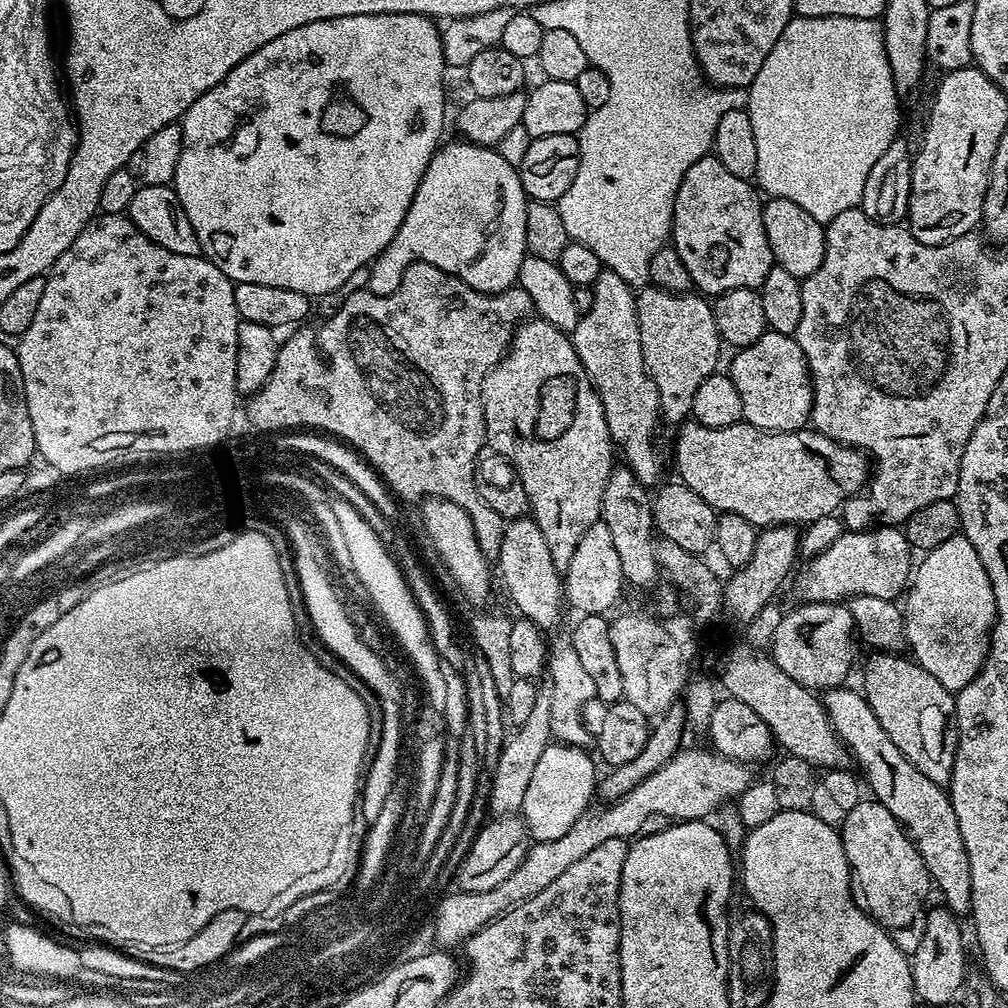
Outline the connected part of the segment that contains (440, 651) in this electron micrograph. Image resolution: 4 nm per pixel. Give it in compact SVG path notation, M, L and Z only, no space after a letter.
M336 488L331 493L346 502L350 502L350 506L354 506L354 510L358 510L358 514L362 514L362 518L366 518L366 522L374 530L374 534L378 534L378 538L386 546L388 553L396 559L401 572L404 573L404 579L408 581L408 587L411 588L412 595L416 598L416 603L420 605L420 610L424 613L424 619L428 621L428 635L432 638L432 645L436 647L436 653L441 660L450 662L450 666L454 666L454 670L458 670L458 674L466 686L468 724L485 724L485 705L482 703L481 680L478 678L477 667L474 666L472 660L473 657L456 641L456 636L452 633L452 620L448 617L443 602L436 597L436 592L432 589L432 584L428 581L428 576L424 573L424 568L420 565L415 550L408 545L406 537L400 536L399 530L396 529L397 525L393 521L387 520L382 515L382 510L378 510L378 506L374 506L374 502L370 502L370 498L366 498L366 494L362 494L362 490L356 491L356 494L348 494L348 492L342 492L342 490Z

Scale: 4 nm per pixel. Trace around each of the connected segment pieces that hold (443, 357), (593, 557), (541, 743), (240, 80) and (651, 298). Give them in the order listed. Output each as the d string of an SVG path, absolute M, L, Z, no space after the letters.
M415 260L402 274L402 282L398 282L394 294L379 296L367 290L350 294L341 309L334 314L332 319L325 319L317 332L308 328L309 326L293 331L291 333L293 336L285 344L283 341L276 349L276 361L274 362L274 370L270 370L270 378L261 386L259 392L247 401L248 420L253 424L253 429L264 434L281 433L285 430L319 430L337 441L347 442L371 465L376 475L401 501L416 500L416 502L420 502L425 498L432 497L449 500L456 506L460 506L470 516L473 529L477 534L478 546L484 551L485 556L488 558L499 557L506 521L498 514L494 514L494 510L490 510L490 506L486 506L486 501L483 500L482 494L478 494L478 486L474 482L476 459L481 448L486 444L482 385L485 376L496 367L496 363L508 351L512 335L515 334L518 325L529 319L533 312L530 294L526 294L526 290L522 290L518 286L510 287L504 292L491 294L479 292L466 286L466 282L462 282L454 274L446 274L446 270L438 270L438 266L430 266L426 262Z
M597 522L586 530L586 534L582 534L582 542L578 542L578 550L574 550L574 558L562 574L562 583L567 607L573 608L580 616L604 616L619 602L620 591L626 588L626 581L610 535L610 526Z
M544 682L544 685L541 683L536 689L532 713L526 718L526 722L515 729L516 734L513 737L511 735L504 743L498 762L491 771L492 782L488 808L495 817L515 815L520 812L531 775L534 774L544 749L551 743L553 737L550 726L552 698L551 683Z
M354 14L353 16L343 16L342 18L330 18L329 20L319 20L310 22L306 26L298 26L298 30L289 30L287 34L282 34L282 38L274 38L274 42L266 42L250 58L238 62L202 98L198 98L190 106L190 110L184 113L182 117L182 154L178 158L178 170L174 187L178 194L178 202L182 202L182 210L186 210L186 218L190 218L190 226L194 226L194 234L198 234L200 250L205 260L214 262L222 274L226 274L236 284L245 284L246 282L258 282L258 286L282 286L282 290L298 290L298 294L309 298L321 298L331 291L338 290L345 282L346 278L353 273L358 267L371 265L372 261L380 255L386 246L398 234L398 226L402 226L402 218L406 218L406 210L410 210L410 202L414 202L414 194L418 190L418 182L426 174L426 166L430 166L430 158L436 152L442 143L440 135L444 132L444 72L446 65L444 55L442 54L442 38L440 37L441 29L436 28L437 21L430 16L422 14Z
M648 286L637 295L636 309L642 338L642 358L648 367L648 376L660 395L663 419L683 421L686 416L684 380L702 381L717 371L719 365L716 363L720 360L722 341L716 329L711 303L700 294L667 292Z

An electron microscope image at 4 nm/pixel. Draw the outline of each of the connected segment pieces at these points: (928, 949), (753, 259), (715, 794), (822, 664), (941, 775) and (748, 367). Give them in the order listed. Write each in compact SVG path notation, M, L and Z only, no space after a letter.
M943 906L927 909L926 930L922 930L922 942L918 950L910 956L917 1001L952 1004L961 999L966 967L964 968L964 936L960 933L960 924L956 915Z
M712 154L694 162L694 166L686 170L682 186L678 186L678 194L674 198L670 244L682 262L686 262L686 270L690 270L693 285L712 298L739 288L759 289L760 284L766 282L766 274L770 274L774 266L770 242L766 238L761 193L749 181L730 174L730 170L726 170L726 166L722 166L722 162Z
M688 748L676 752L654 774L650 774L634 790L630 790L619 800L605 803L605 808L589 807L583 812L557 840L541 840L533 843L527 849L523 860L508 878L498 885L481 893L453 891L453 896L446 895L435 905L434 927L436 940L441 949L452 950L452 947L463 945L478 930L482 930L500 916L505 916L509 910L516 908L522 902L542 894L554 878L566 874L578 858L586 858L590 850L602 846L610 838L628 840L642 833L642 822L650 814L662 814L670 822L682 820L704 820L715 813L721 806L735 801L753 783L753 769L746 764L739 764L728 756L721 756L715 750L704 748Z
M840 602L799 605L793 612L785 611L774 632L770 655L783 673L794 678L804 688L827 690L845 683L852 668L854 629L850 610Z
M876 652L868 660L864 668L864 685L862 691L868 699L870 710L874 710L874 718L882 722L882 730L890 734L890 742L902 750L902 754L917 768L930 778L930 782L941 786L952 783L954 758L956 757L956 698L953 692L946 690L938 678L926 674L915 659L895 652Z
M767 331L750 346L739 349L732 360L730 375L742 398L747 423L767 432L798 432L812 415L812 376L795 336Z

